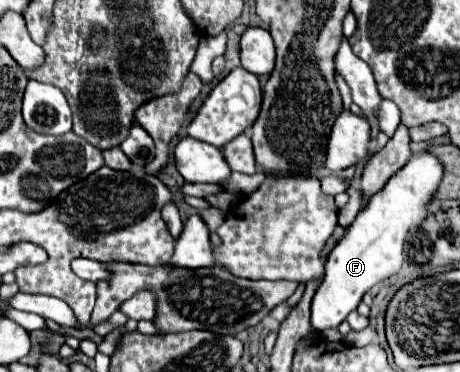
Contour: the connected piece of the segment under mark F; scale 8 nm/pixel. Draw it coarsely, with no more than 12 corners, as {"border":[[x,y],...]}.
{"border":[[409,159],[331,251],[311,327],[337,327],[401,269],[443,177]]}

